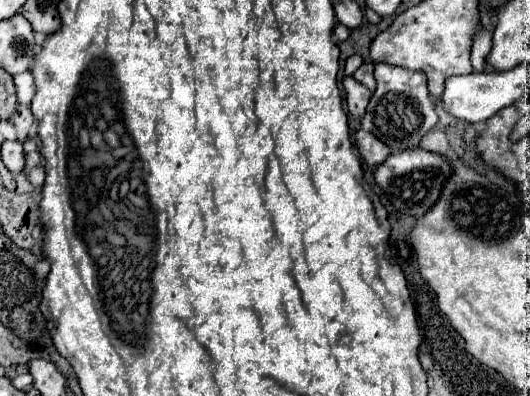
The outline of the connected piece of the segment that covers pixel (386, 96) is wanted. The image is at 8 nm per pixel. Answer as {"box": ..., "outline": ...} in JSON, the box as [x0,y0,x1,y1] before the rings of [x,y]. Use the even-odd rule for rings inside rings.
{"box":[361,62,437,152],"outline":[[[379,62],[375,64],[375,80],[377,80],[377,90],[369,100],[367,112],[361,120],[361,128],[371,132],[383,144],[387,144],[393,152],[415,148],[419,140],[437,124],[437,114],[427,90],[425,74]]]}

